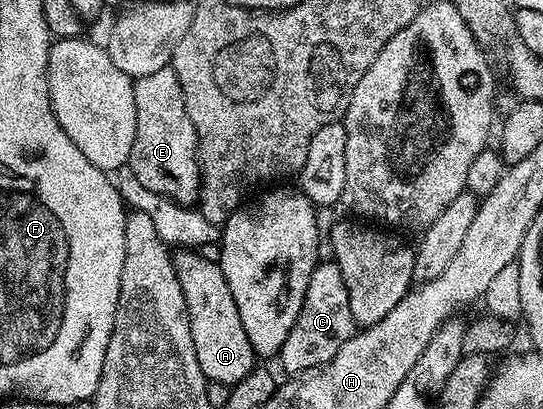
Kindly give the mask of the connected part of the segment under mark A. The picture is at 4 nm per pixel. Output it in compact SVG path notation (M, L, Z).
M178 250L173 253L173 258L180 290L184 290L192 346L196 346L200 370L209 382L231 386L240 383L256 367L256 357L248 334L244 334L240 310L236 310L236 298L232 298L232 290L228 290L228 278L224 278L221 263L208 262L198 250Z

